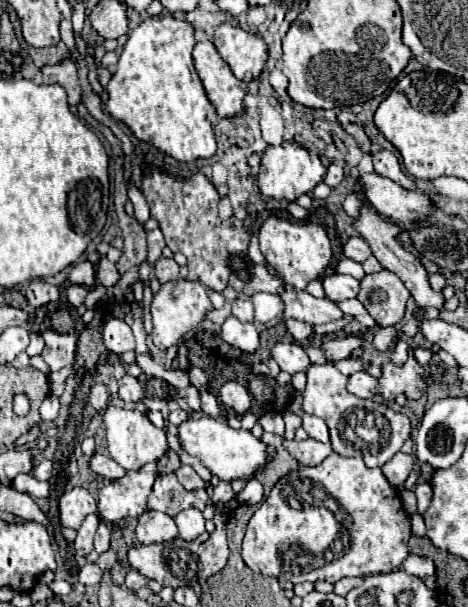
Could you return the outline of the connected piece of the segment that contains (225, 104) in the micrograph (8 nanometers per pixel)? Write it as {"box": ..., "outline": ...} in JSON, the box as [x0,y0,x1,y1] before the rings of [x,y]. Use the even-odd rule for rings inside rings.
{"box":[192,41,246,117],"outline":[[[210,41],[196,43],[192,57],[198,77],[202,79],[206,95],[216,113],[220,117],[242,115],[246,89],[242,89],[242,81],[234,77],[228,63],[218,55],[216,47]]]}

